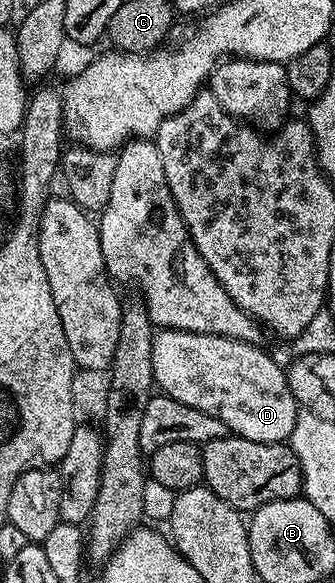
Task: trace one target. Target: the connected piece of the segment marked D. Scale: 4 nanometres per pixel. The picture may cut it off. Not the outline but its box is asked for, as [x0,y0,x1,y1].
[152,329,300,443]

